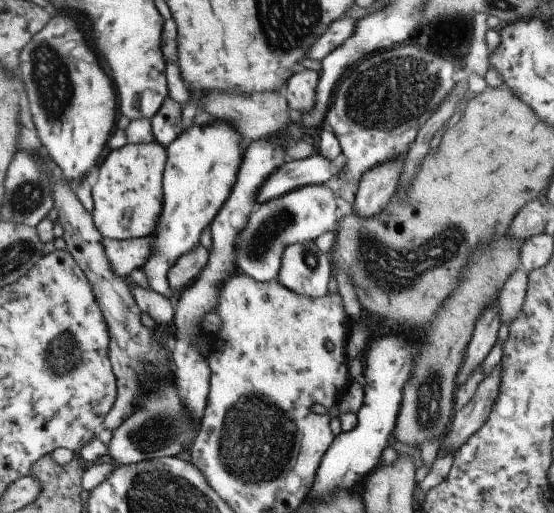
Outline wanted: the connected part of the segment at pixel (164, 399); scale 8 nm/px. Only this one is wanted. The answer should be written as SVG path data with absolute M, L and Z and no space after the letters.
M173 374L168 384L163 384L160 390L149 392L142 400L139 409L128 417L116 430L107 447L107 454L112 458L110 464L95 463L83 471L80 481L81 489L89 491L99 485L105 476L117 466L134 464L143 460L161 459L180 456L188 459L188 447L199 429L198 424L192 424L181 409L174 385Z

